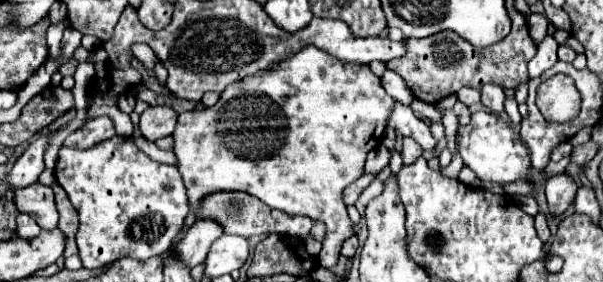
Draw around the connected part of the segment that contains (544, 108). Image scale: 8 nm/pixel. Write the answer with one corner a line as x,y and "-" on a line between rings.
566,75
546,79
536,93
536,105
550,123
566,123
578,115
578,93

